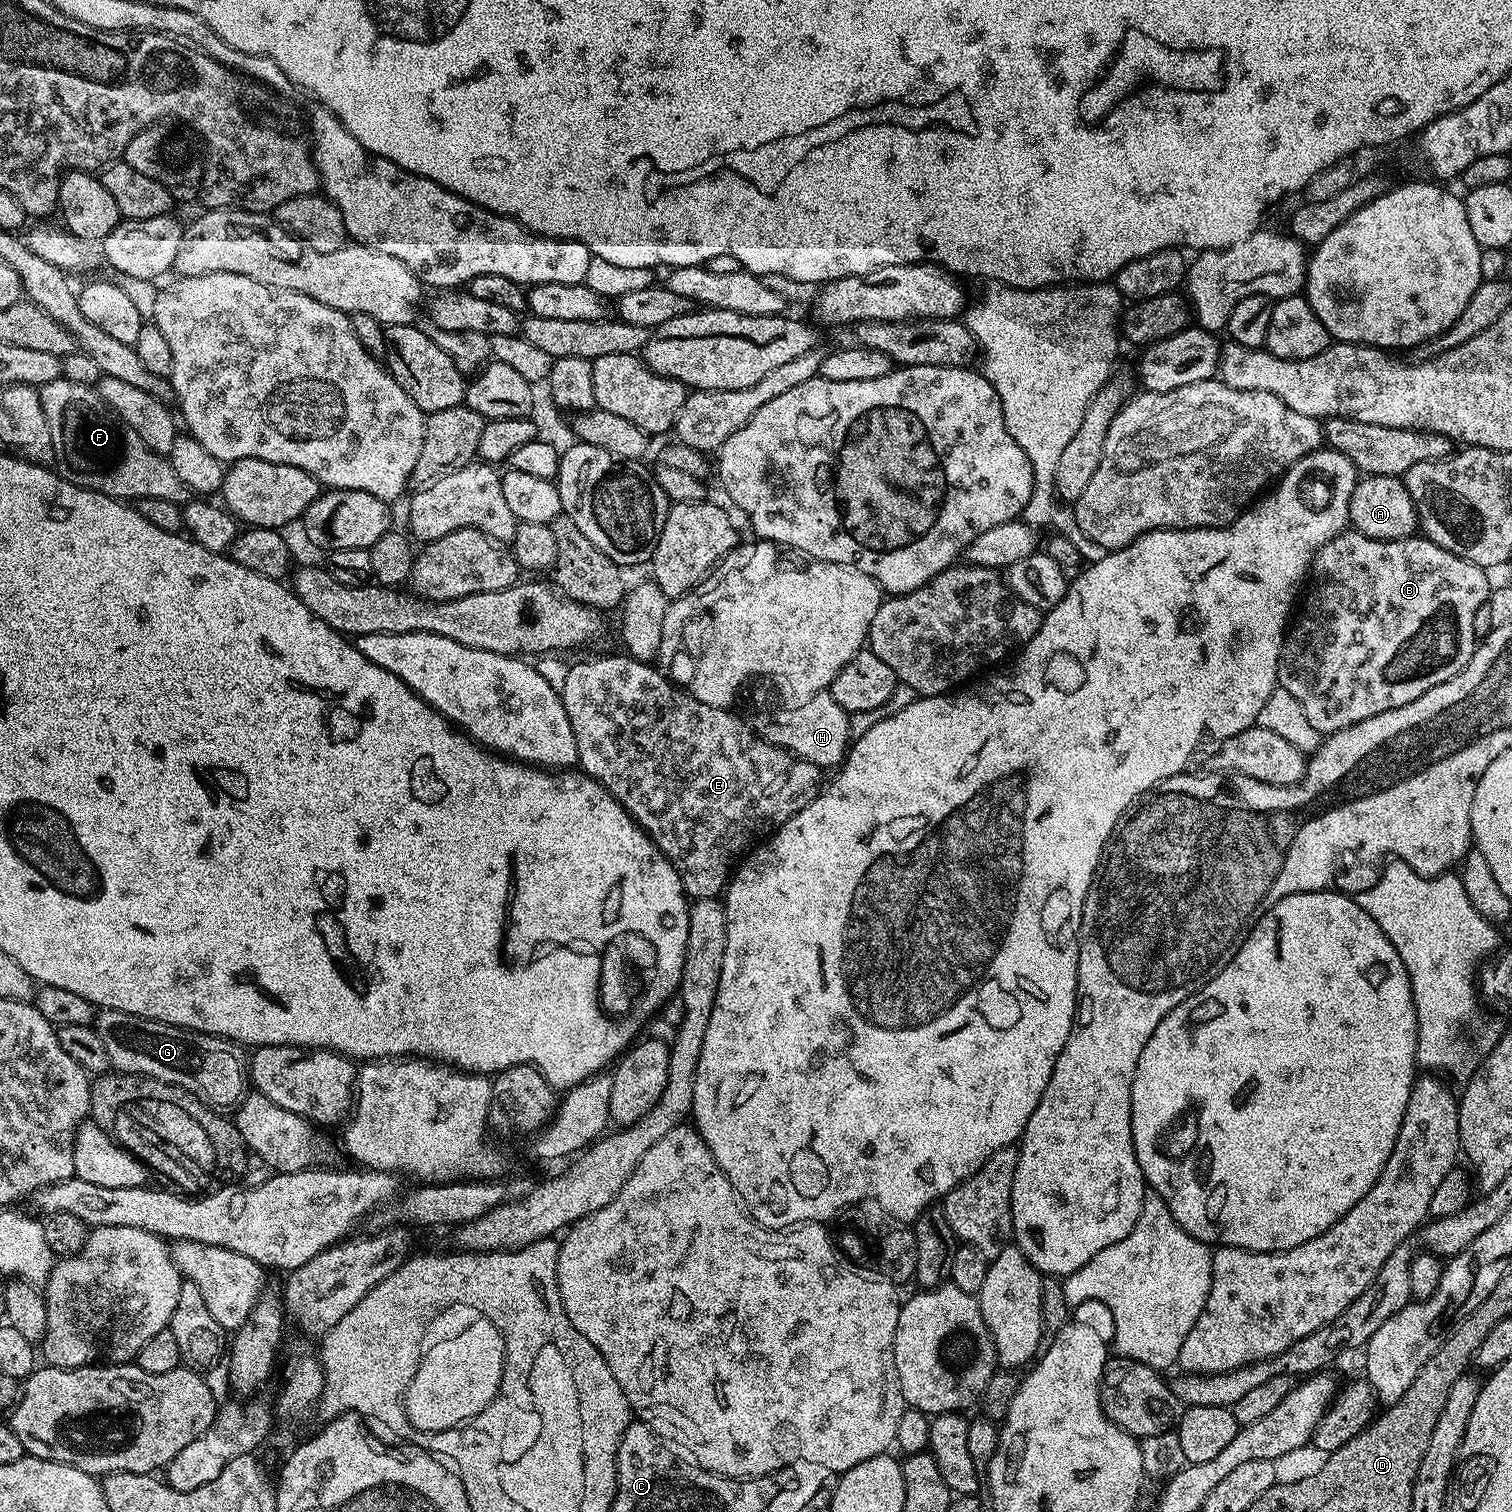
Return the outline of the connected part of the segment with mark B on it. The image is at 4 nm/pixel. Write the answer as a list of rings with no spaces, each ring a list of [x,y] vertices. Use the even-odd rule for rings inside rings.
[[[1345,530],[1316,552],[1314,576],[1315,572],[1317,584],[1309,590],[1308,597],[1304,600],[1304,613],[1300,617],[1297,615],[1287,629],[1276,678],[1279,687],[1289,691],[1298,700],[1307,721],[1322,734],[1346,730],[1346,726],[1374,718],[1374,714],[1382,714],[1386,710],[1406,706],[1406,702],[1414,702],[1426,694],[1426,690],[1458,675],[1476,652],[1478,638],[1474,634],[1474,614],[1485,607],[1490,599],[1489,573],[1474,562],[1466,562],[1450,554],[1450,550],[1438,546],[1423,534],[1413,534],[1404,540],[1371,540],[1355,530]]]

